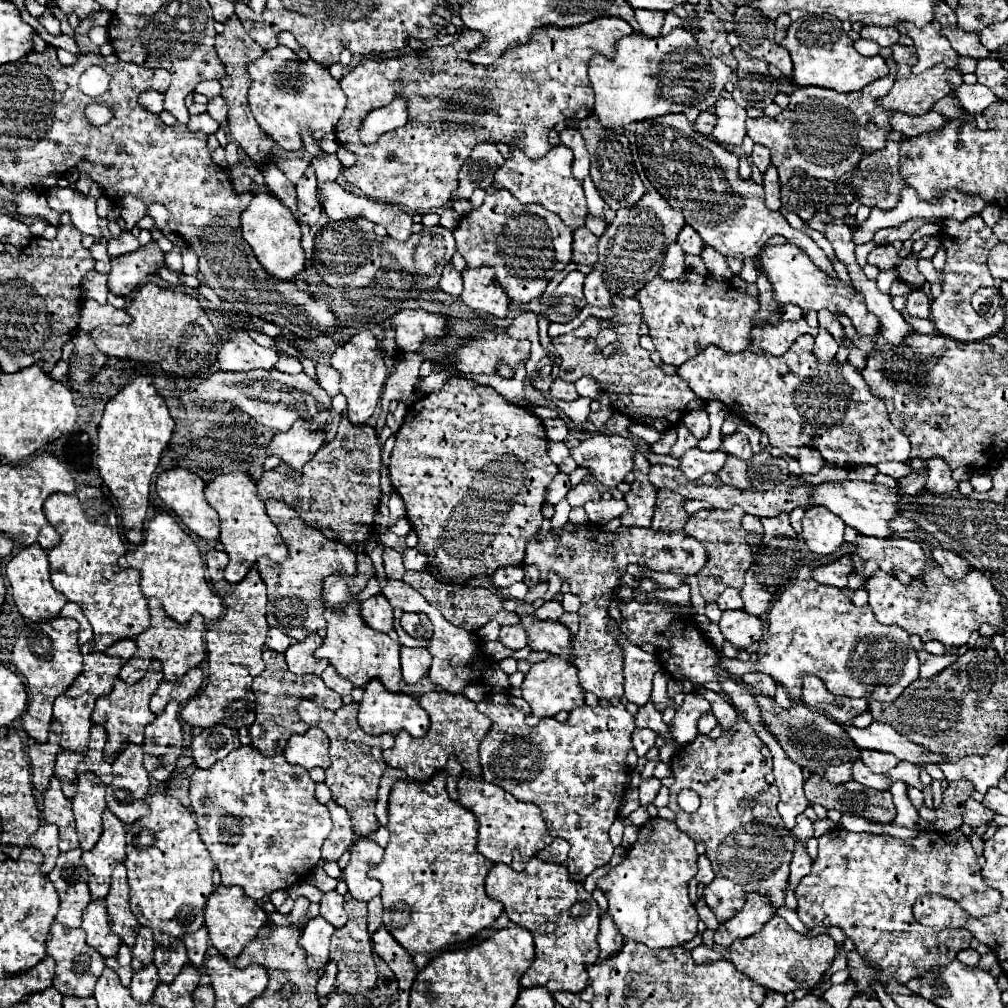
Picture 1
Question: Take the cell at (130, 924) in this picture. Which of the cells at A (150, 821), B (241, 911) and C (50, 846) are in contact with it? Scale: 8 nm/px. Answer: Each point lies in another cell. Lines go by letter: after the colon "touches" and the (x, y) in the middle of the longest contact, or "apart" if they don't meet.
A: touches (129, 904)
B: apart
C: apart

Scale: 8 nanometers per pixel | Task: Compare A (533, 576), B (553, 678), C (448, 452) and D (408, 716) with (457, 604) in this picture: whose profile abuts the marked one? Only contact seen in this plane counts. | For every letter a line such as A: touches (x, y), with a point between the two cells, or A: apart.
A: apart
B: apart
C: touches (452, 583)
D: apart

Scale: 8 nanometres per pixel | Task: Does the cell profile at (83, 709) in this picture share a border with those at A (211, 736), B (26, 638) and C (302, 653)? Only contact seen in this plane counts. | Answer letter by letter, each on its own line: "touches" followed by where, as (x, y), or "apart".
A: apart
B: touches (53, 704)
C: apart

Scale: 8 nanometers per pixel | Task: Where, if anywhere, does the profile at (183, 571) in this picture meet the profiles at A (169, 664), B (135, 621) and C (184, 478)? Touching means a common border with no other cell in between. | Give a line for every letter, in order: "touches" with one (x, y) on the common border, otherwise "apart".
A: touches (165, 611)
B: touches (132, 569)
C: touches (174, 515)

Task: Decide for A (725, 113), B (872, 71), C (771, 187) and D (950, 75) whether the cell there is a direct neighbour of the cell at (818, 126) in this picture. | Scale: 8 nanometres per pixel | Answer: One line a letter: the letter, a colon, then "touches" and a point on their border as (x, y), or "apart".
A: touches (745, 127)
B: touches (868, 84)
C: touches (777, 172)
D: touches (889, 89)

